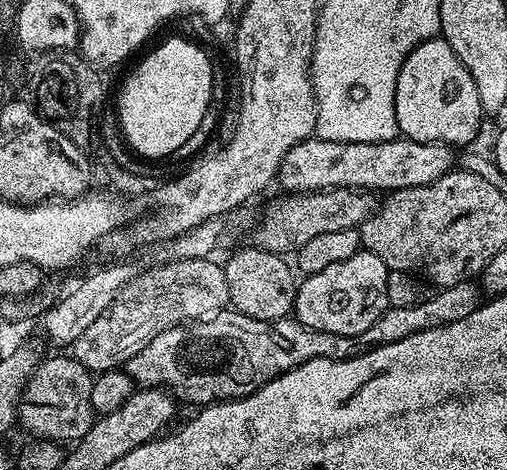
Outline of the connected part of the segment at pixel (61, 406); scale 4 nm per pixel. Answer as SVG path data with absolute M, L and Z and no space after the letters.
M57 352L54 358L38 361L37 370L29 377L25 393L17 407L20 429L33 434L34 439L49 438L62 444L76 444L95 421L91 404L91 384L94 375L79 360Z

